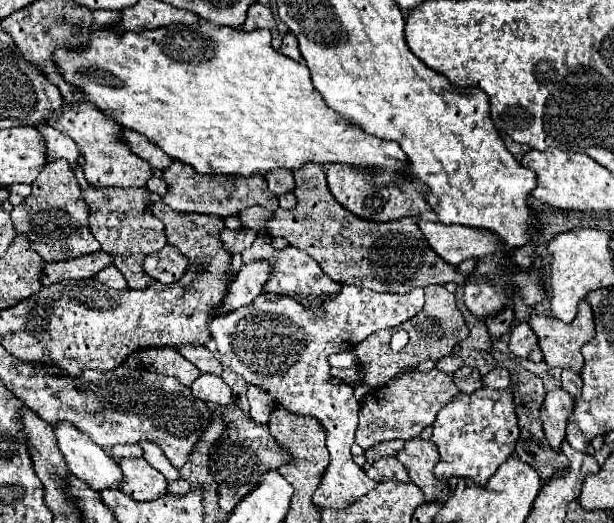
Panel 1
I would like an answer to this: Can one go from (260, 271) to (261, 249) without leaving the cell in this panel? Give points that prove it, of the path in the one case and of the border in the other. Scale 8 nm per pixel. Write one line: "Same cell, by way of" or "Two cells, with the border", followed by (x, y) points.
Two cells, with the border (244, 264), (259, 260), (267, 261), (270, 264), (270, 267), (272, 267), (270, 278), (266, 281), (263, 292)

